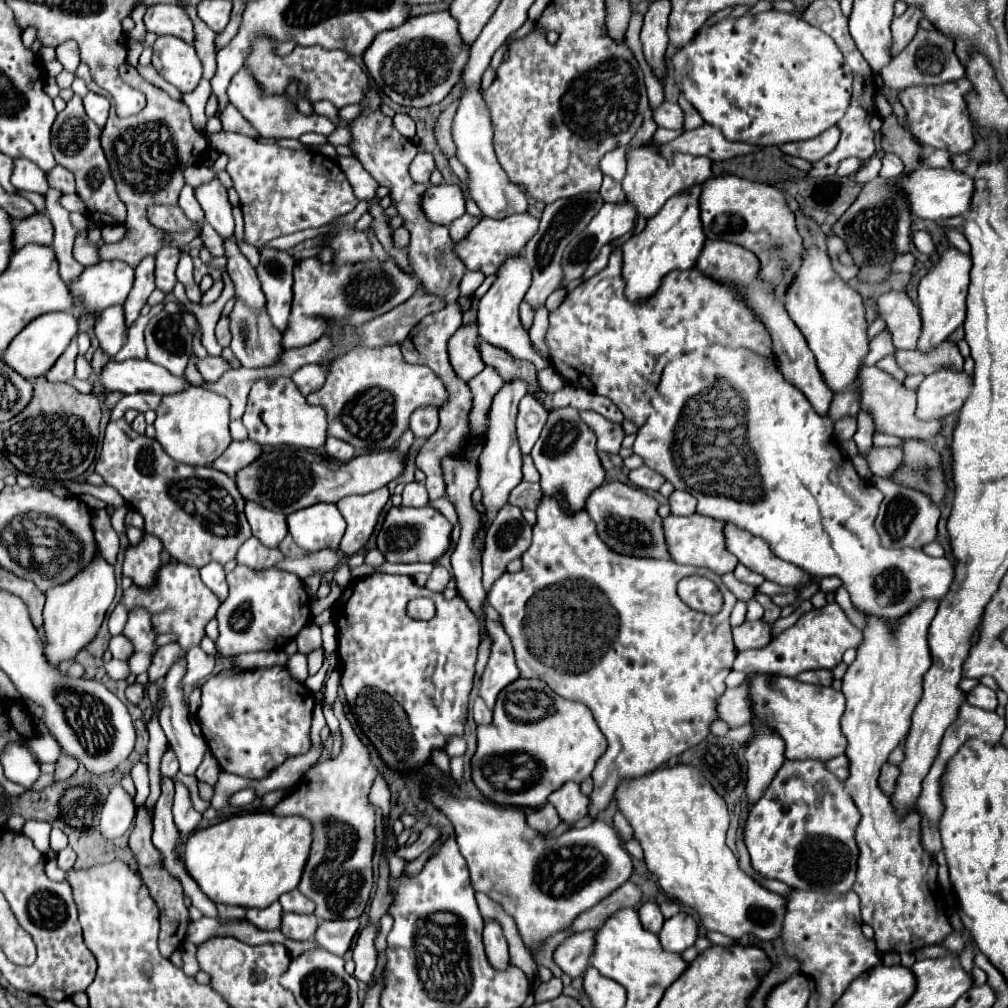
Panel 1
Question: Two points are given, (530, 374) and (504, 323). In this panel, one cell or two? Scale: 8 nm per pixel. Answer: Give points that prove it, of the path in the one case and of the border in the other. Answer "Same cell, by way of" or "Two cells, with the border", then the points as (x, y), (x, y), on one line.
Two cells, with the border (480, 340), (485, 340), (487, 343), (492, 343), (495, 347), (508, 351), (514, 358), (530, 362), (538, 371)

